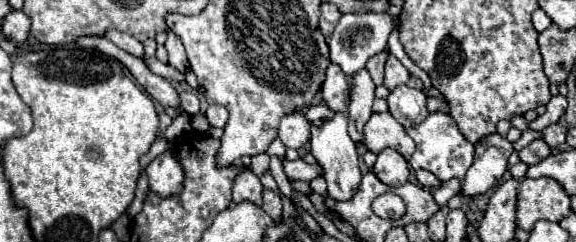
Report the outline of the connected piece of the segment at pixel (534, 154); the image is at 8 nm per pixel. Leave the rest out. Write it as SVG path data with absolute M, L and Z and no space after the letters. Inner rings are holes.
M535 139L525 149L519 151L519 161L527 163L527 165L535 165L535 163L539 163L541 159L545 159L549 155L551 155L551 149L547 147L547 143L543 139Z

